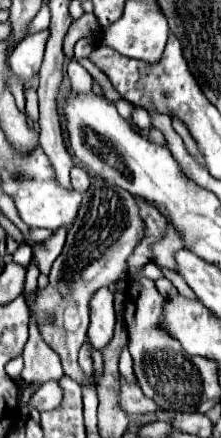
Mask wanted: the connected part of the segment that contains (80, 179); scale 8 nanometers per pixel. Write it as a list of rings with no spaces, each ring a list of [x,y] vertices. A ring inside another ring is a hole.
[[[73,167],[73,169],[71,169],[71,185],[73,185],[77,191],[83,193],[83,191],[89,187],[89,175],[87,175],[87,171],[81,169],[81,167]]]

